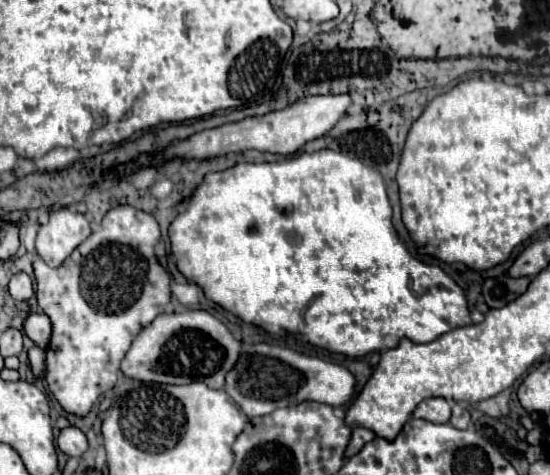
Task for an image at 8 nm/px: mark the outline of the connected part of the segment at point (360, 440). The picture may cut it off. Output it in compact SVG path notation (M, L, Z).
M354 427L352 429L352 441L350 441L350 445L348 445L348 449L346 449L346 457L350 459L350 457L354 457L368 441L372 441L376 435L374 435L374 431L370 431L370 429L366 429L366 427Z

